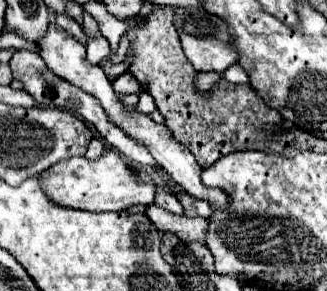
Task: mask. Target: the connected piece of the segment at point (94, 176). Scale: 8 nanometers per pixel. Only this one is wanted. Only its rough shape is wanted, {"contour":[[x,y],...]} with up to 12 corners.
{"contour":[[106,149],[40,175],[60,207],[124,211],[150,205],[152,183]]}

